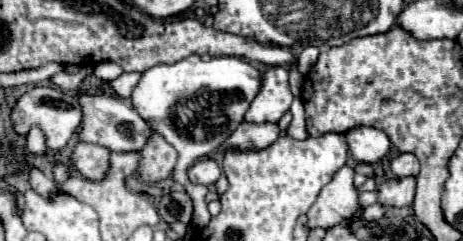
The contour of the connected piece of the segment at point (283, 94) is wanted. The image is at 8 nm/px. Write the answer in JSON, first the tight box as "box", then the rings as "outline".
{"box":[247,66,293,122],"outline":[[[271,66],[263,72],[263,90],[247,112],[247,122],[277,122],[291,106],[293,94],[289,90],[289,70],[285,66]]]}

